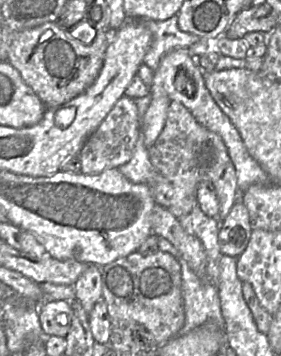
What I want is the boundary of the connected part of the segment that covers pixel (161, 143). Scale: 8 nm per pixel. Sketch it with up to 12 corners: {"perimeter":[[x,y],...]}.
{"perimeter":[[171,101],[147,150],[155,203],[177,219],[210,182],[219,221],[239,200],[222,138]]}

